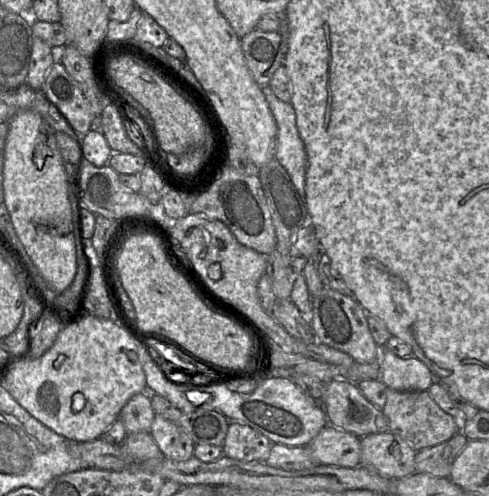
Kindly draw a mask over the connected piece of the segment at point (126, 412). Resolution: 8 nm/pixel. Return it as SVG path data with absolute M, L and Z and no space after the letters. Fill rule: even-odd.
M148 392L133 396L122 408L119 415L127 434L150 431L154 417L155 412L151 406Z

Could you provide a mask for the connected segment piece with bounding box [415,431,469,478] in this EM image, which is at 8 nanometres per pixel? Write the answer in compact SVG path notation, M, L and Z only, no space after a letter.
M458 432L451 439L433 447L417 451L415 472L449 478L452 464L469 439Z

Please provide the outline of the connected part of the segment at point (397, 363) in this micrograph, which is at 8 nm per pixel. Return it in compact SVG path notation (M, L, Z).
M380 348L377 358L379 379L390 389L398 391L425 391L434 382L427 366L415 357L400 358L386 348Z

